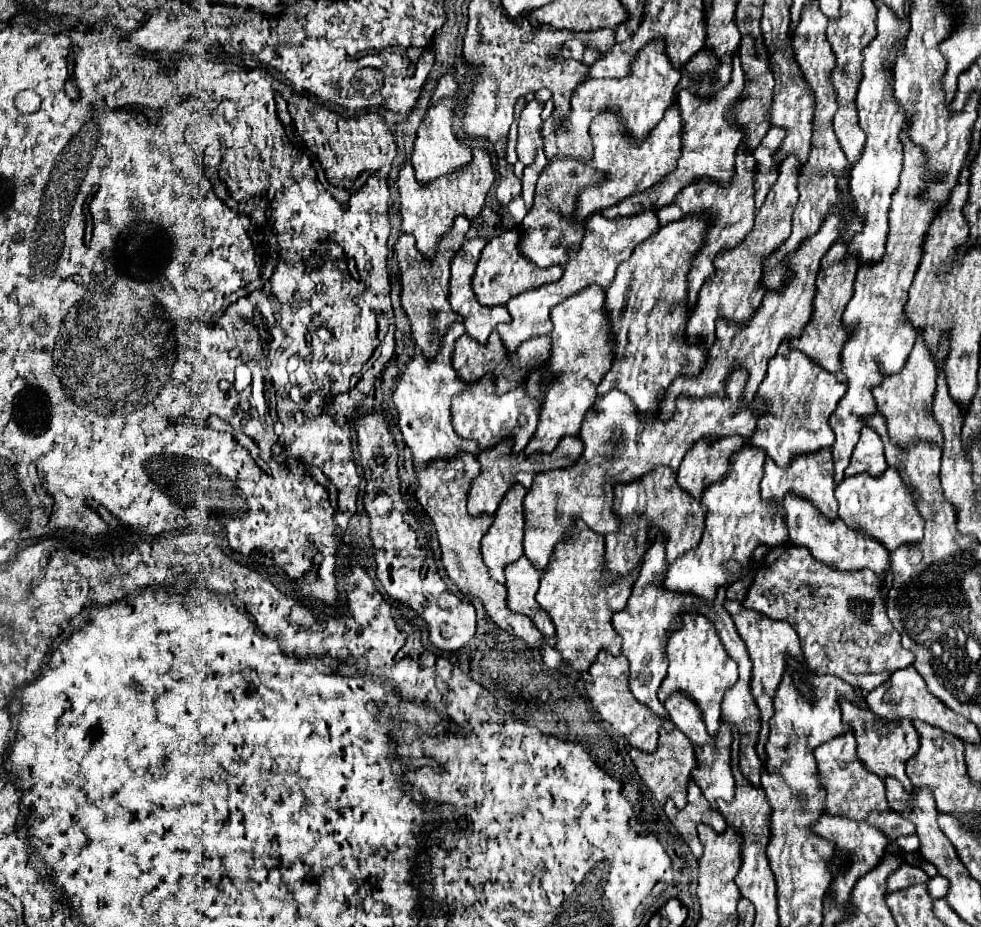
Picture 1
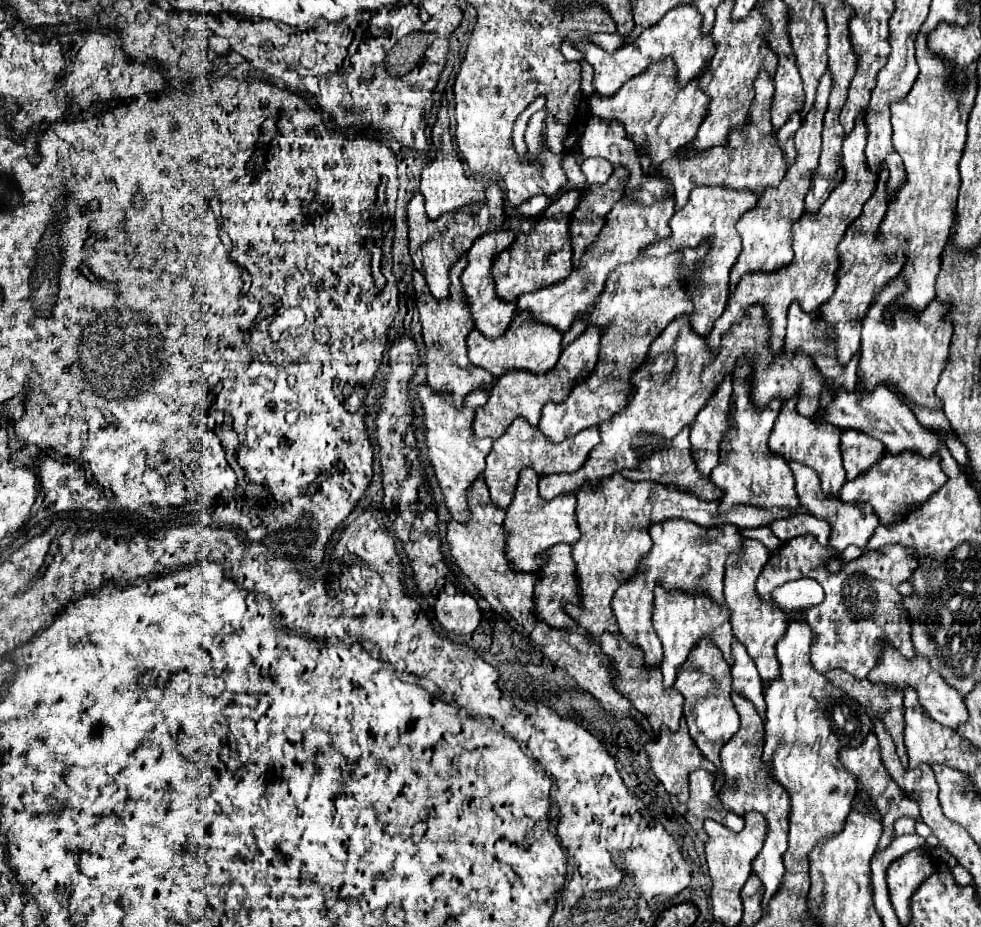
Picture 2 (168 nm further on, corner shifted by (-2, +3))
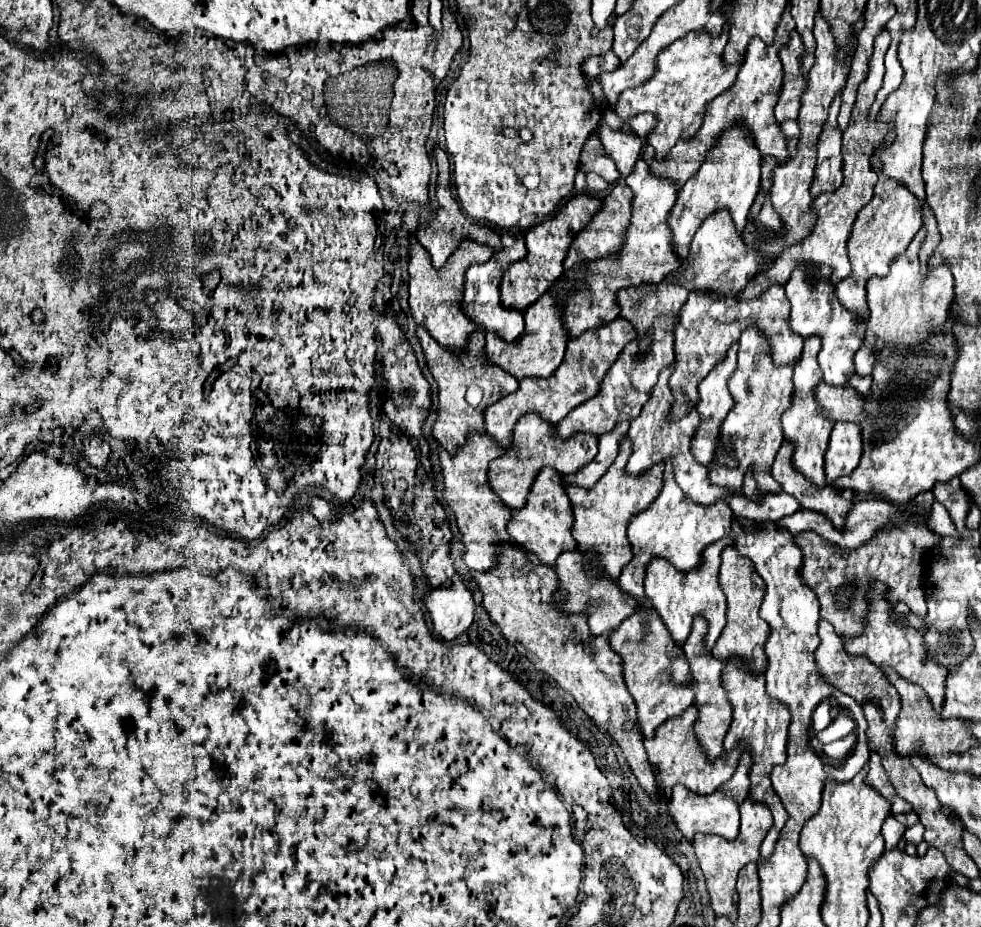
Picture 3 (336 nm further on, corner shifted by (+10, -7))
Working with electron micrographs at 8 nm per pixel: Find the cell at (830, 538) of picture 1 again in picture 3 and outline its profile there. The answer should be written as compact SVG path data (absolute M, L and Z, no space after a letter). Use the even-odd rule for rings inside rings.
M782 444L774 464L772 476L782 486L784 492L798 498L802 508L810 508L828 516L838 530L844 528L846 512L852 508L852 492L836 492L834 484L824 484L824 488L816 488L812 480L800 476L792 464L788 464L788 456L792 456L792 444Z

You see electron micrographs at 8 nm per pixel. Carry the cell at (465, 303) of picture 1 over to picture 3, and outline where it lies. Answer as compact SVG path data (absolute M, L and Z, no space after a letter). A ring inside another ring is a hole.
M516 240L516 244L512 248L504 248L502 252L496 252L486 264L470 266L466 272L466 282L464 282L464 302L462 302L464 314L472 322L484 326L486 330L498 332L508 342L516 340L516 336L520 336L524 332L524 316L520 312L508 310L500 304L500 280L502 280L504 272L508 270L508 266L524 260L524 256L526 256L526 244L524 244L524 240Z

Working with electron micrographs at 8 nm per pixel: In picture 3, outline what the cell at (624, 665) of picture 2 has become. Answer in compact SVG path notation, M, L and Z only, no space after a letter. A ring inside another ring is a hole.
M652 608L648 612L632 614L620 628L612 630L610 646L624 660L624 680L638 706L638 724L644 730L644 736L652 738L660 724L668 718L682 716L692 704L692 692L690 688L684 688L684 684L688 684L688 660L684 660L682 648L676 646L668 628L660 624L660 616L656 616Z

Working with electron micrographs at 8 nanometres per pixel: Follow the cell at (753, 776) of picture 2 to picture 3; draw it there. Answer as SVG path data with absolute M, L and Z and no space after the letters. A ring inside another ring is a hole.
M726 664L722 682L728 692L728 700L732 702L732 708L734 708L734 720L732 720L730 730L726 734L724 748L726 748L726 752L730 752L742 740L746 744L746 750L752 752L754 764L750 770L750 780L752 780L750 798L754 798L756 802L768 804L772 810L772 816L774 816L774 824L772 824L772 828L764 840L762 852L760 852L758 864L762 864L762 860L766 860L772 854L774 844L780 836L780 828L788 820L788 812L784 812L784 806L780 804L780 798L776 796L776 792L770 784L770 772L774 766L784 764L784 760L788 756L786 742L788 742L790 716L788 716L788 708L784 708L784 704L780 704L778 700L772 700L772 696L768 696L766 688L764 688L764 672L754 674L754 672L748 672L748 668L744 668L744 664Z

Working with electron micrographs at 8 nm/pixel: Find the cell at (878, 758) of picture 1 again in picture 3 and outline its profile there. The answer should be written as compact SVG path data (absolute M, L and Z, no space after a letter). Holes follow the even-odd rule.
M826 620L818 622L818 636L822 638L822 644L816 650L816 664L820 668L820 674L826 678L826 682L832 684L834 688L842 690L844 694L852 696L856 702L862 702L864 698L878 698L880 706L884 710L884 720L886 720L890 732L894 732L896 718L900 712L900 700L898 700L896 688L892 684L888 684L888 678L884 676L884 672L880 668L876 668L874 664L868 664L868 660L864 660L862 656L848 656L844 652L842 638L836 636L834 628Z

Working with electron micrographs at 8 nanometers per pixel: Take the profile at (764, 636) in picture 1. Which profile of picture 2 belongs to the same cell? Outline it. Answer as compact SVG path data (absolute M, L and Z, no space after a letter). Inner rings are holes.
M744 540L742 554L728 556L728 570L726 570L726 578L724 578L724 596L726 596L726 606L730 608L730 624L732 624L734 636L742 640L748 654L756 662L762 684L770 684L770 682L774 682L774 678L780 676L780 662L776 658L774 646L786 634L786 628L788 628L786 614L764 604L754 592L756 590L754 582L756 582L758 574L762 572L764 564L768 562L768 558L770 558L770 552L766 550L766 546L762 542Z

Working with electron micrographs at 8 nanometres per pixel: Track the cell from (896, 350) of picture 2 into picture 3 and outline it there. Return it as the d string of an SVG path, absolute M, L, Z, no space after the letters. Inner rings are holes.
M924 228L914 236L910 246L892 260L892 268L888 276L872 276L868 280L868 306L870 306L870 320L866 324L866 338L860 350L854 354L854 366L856 372L862 376L872 374L872 368L876 364L876 352L882 350L888 344L918 344L926 340L928 332L936 330L940 324L946 322L950 304L954 300L952 296L952 272L948 268L928 268L922 272L920 268L920 244L924 242Z

